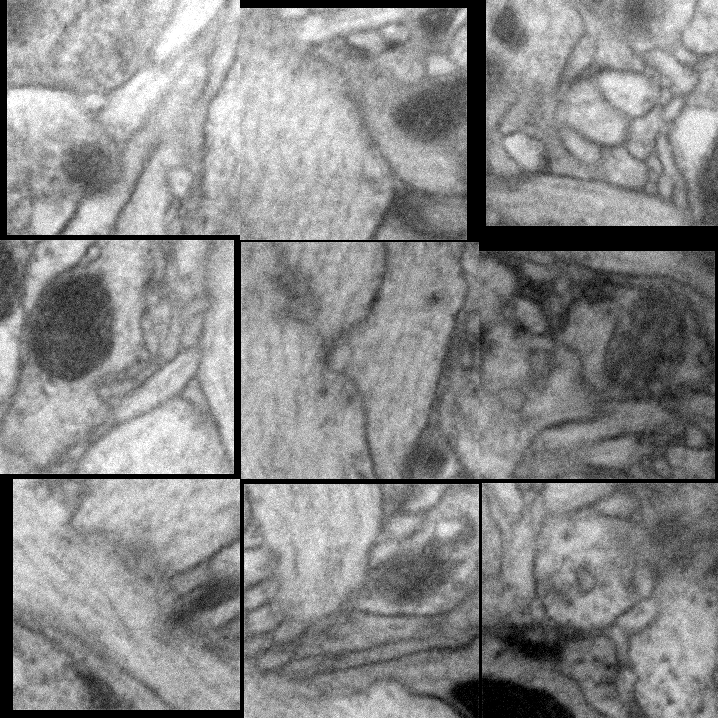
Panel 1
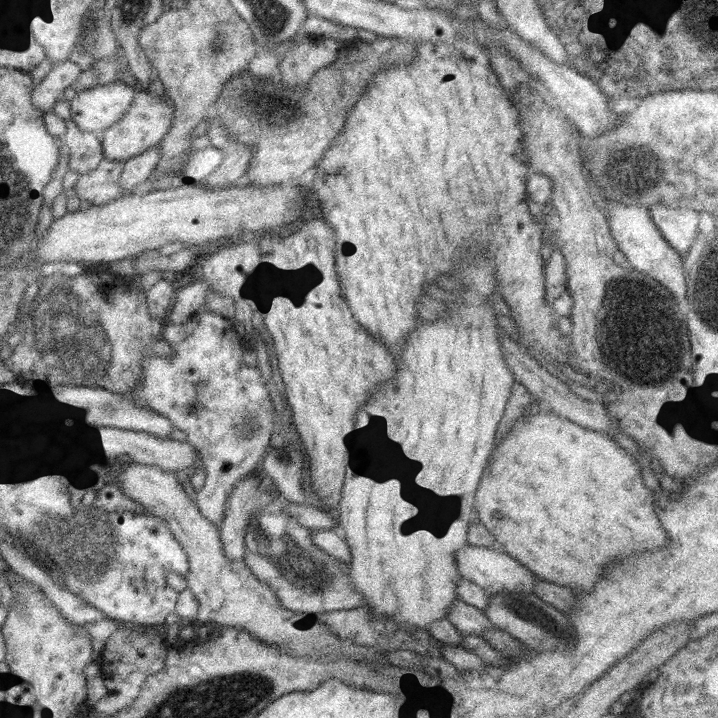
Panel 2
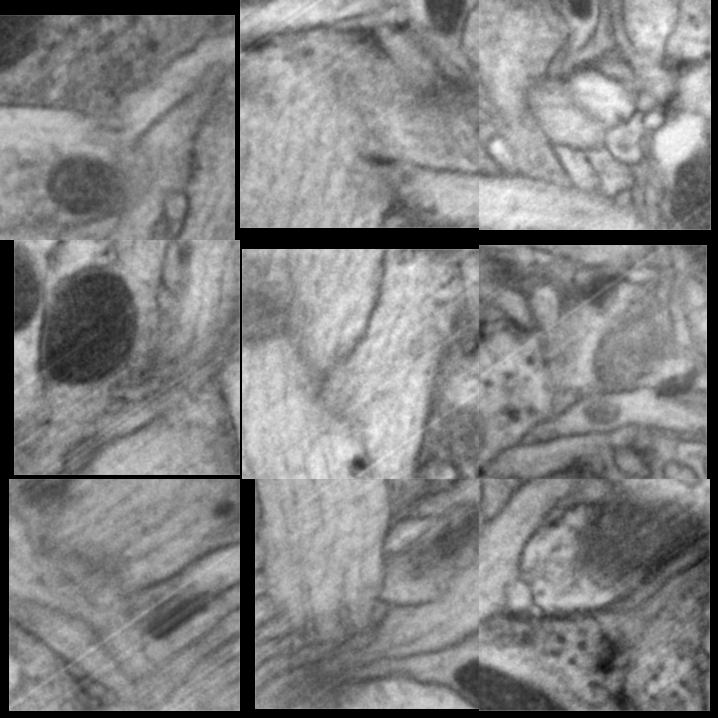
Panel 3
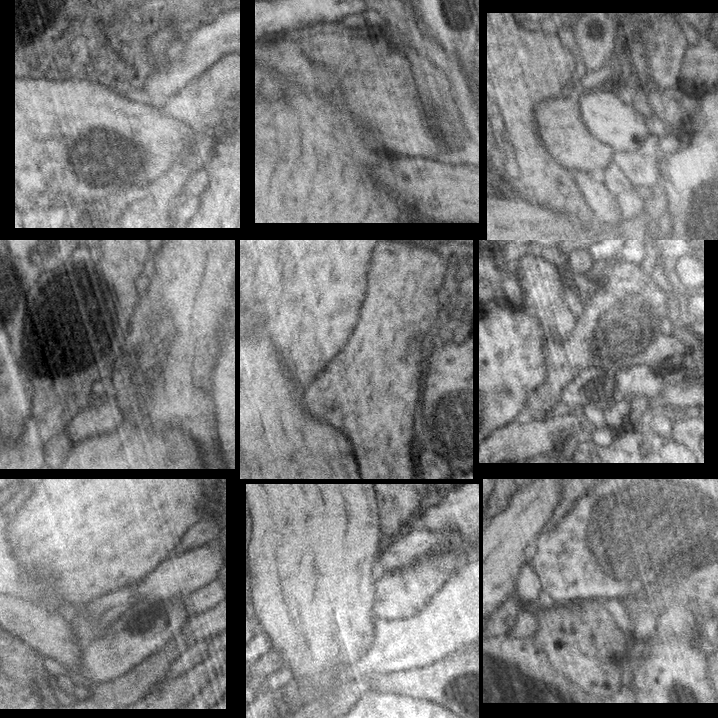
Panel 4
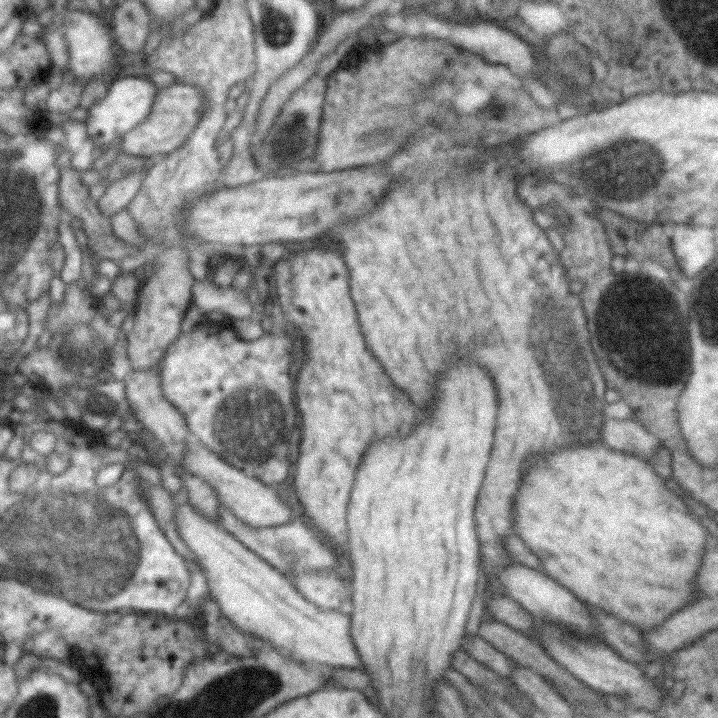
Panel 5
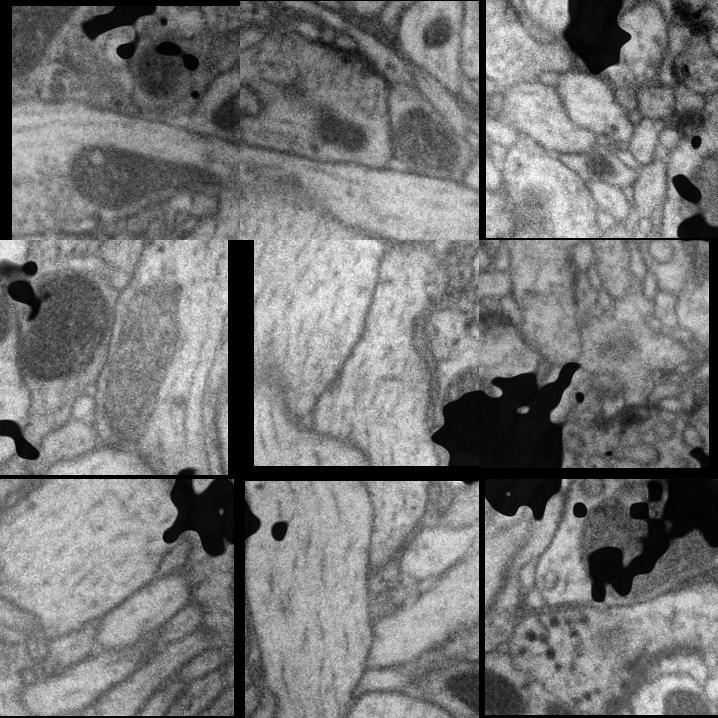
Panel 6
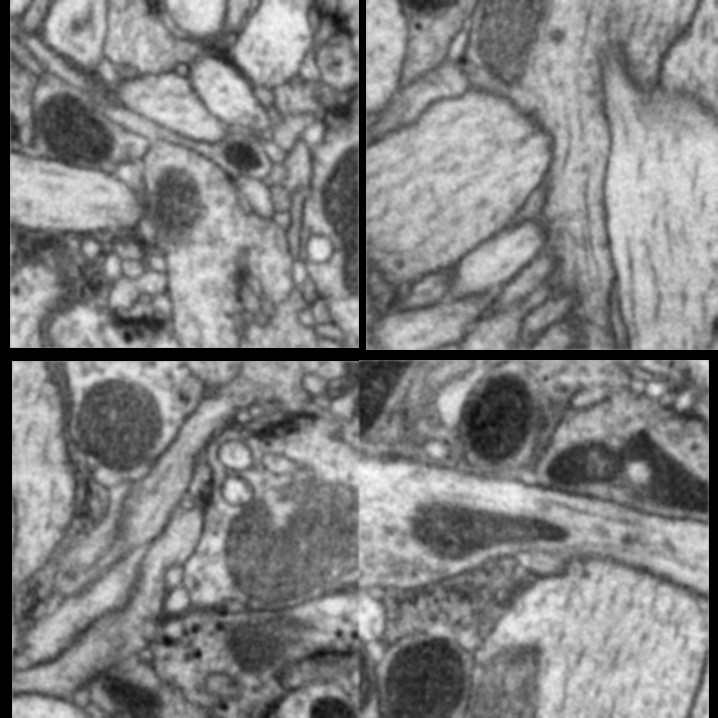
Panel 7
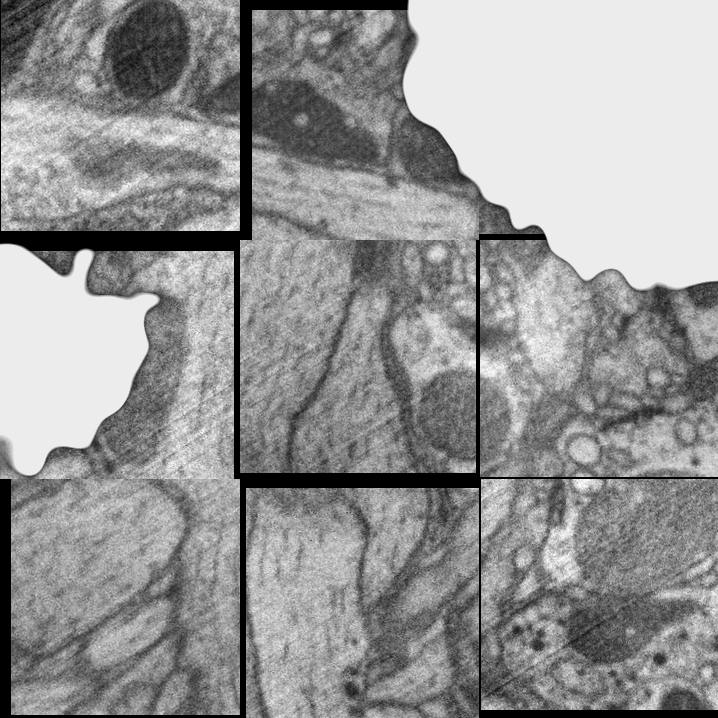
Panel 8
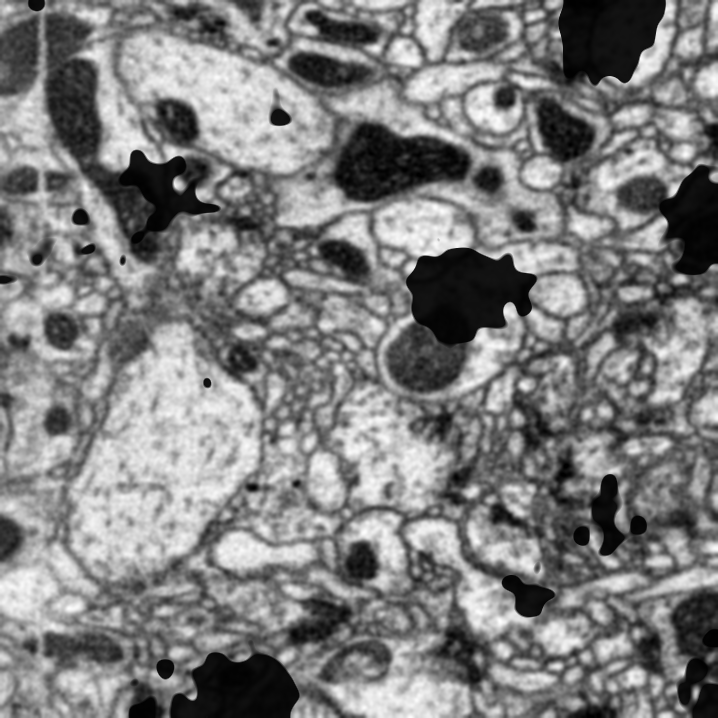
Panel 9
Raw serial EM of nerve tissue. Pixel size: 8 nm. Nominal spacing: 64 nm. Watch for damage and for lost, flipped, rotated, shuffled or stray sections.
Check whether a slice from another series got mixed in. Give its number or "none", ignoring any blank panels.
9

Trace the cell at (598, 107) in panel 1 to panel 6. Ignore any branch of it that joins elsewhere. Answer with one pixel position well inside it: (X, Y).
(535, 109)

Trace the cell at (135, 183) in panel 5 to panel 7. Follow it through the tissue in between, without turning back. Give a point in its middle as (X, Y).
(261, 199)

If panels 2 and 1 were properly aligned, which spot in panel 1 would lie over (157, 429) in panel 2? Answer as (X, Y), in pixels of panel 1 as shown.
(557, 441)

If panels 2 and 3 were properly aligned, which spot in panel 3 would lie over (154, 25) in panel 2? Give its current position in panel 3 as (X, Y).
(555, 15)

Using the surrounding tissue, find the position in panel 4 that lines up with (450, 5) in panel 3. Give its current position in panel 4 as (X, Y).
(465, 0)

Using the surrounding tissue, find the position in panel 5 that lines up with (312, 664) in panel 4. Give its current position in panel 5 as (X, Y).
(411, 659)

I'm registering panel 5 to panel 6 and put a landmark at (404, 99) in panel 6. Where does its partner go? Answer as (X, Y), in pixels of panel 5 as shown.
(313, 98)

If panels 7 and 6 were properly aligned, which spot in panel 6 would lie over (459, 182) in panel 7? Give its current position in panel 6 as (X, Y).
(87, 548)

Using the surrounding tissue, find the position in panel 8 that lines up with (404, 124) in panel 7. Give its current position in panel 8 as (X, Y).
(48, 489)

